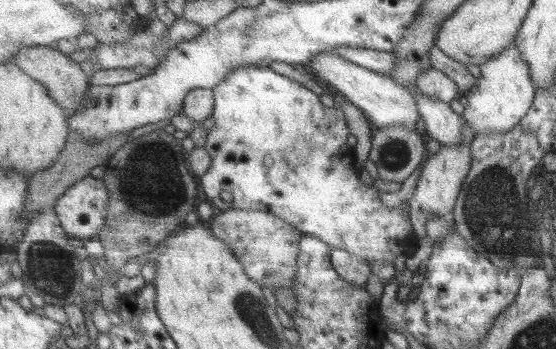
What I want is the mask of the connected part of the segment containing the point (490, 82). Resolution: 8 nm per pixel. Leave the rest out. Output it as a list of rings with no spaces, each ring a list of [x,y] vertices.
[[[513,45],[479,65],[481,77],[475,88],[468,92],[469,104],[463,115],[475,129],[475,136],[479,133],[507,133],[518,126],[533,107],[537,92],[531,82],[529,63],[521,56],[518,46]]]

